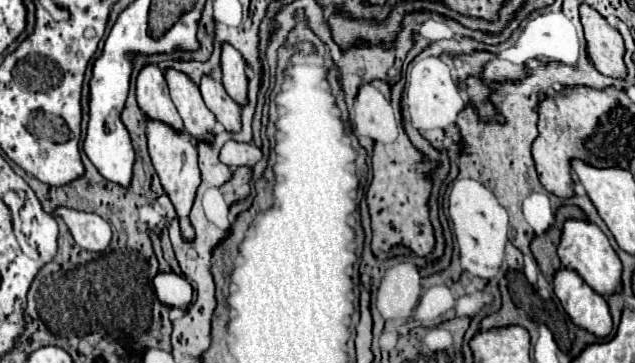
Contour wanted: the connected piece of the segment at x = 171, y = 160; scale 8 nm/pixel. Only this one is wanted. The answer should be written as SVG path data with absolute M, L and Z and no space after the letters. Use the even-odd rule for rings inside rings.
M145 118L145 134L147 134L147 144L149 144L149 156L151 156L151 162L155 166L157 176L161 178L161 186L165 188L167 196L171 198L171 202L181 218L183 238L191 240L193 228L187 220L187 214L191 210L195 190L201 182L201 174L199 174L199 166L197 166L197 148L193 144L193 138L187 132L175 130L173 126L159 122L159 120L153 120L153 118Z

